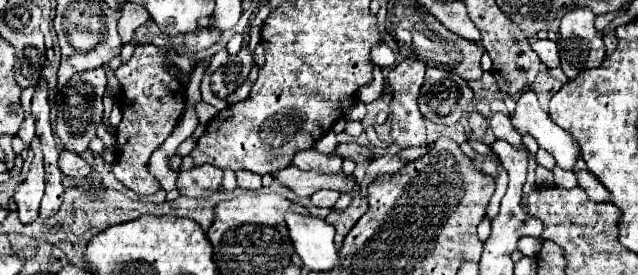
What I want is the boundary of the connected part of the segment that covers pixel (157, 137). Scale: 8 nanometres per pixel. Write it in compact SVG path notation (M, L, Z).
M139 44L135 48L135 52L141 52L141 54L133 56L115 74L117 80L119 80L119 84L121 84L121 110L123 110L123 120L117 126L117 136L115 136L119 154L117 154L113 172L115 172L115 178L119 182L123 182L127 188L135 190L137 194L155 194L159 190L159 184L147 172L147 166L145 164L149 162L149 156L153 154L153 150L159 148L165 142L165 138L173 132L175 124L179 122L179 118L183 114L183 108L185 108L185 84L179 78L175 78L175 76L171 78L171 74L163 70L163 58L161 58L161 54L157 54L159 50L153 44Z

